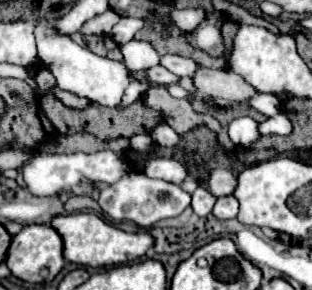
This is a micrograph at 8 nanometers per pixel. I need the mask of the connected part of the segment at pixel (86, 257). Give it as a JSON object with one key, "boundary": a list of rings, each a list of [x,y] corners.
{"boundary":[[[86,212],[54,216],[50,224],[62,236],[64,260],[80,264],[80,266],[102,268],[102,266],[126,264],[126,262],[132,262],[132,260],[144,256],[146,250],[154,244],[154,238],[148,232],[138,232],[138,234],[136,232],[124,232],[112,224],[106,224],[96,214],[86,214]]]}

